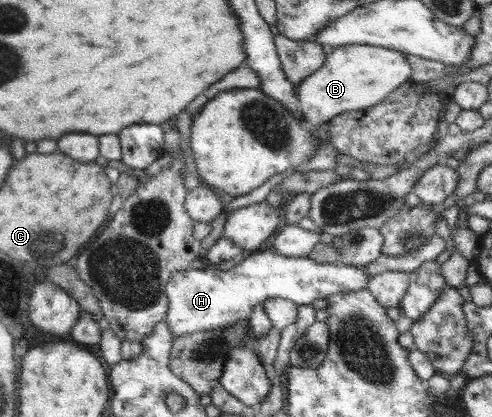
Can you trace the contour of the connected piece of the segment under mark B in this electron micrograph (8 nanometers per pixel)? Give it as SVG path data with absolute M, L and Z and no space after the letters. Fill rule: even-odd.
M347 44L335 47L323 65L297 84L299 107L309 132L333 117L380 104L392 91L411 81L412 65L406 54L378 45Z

